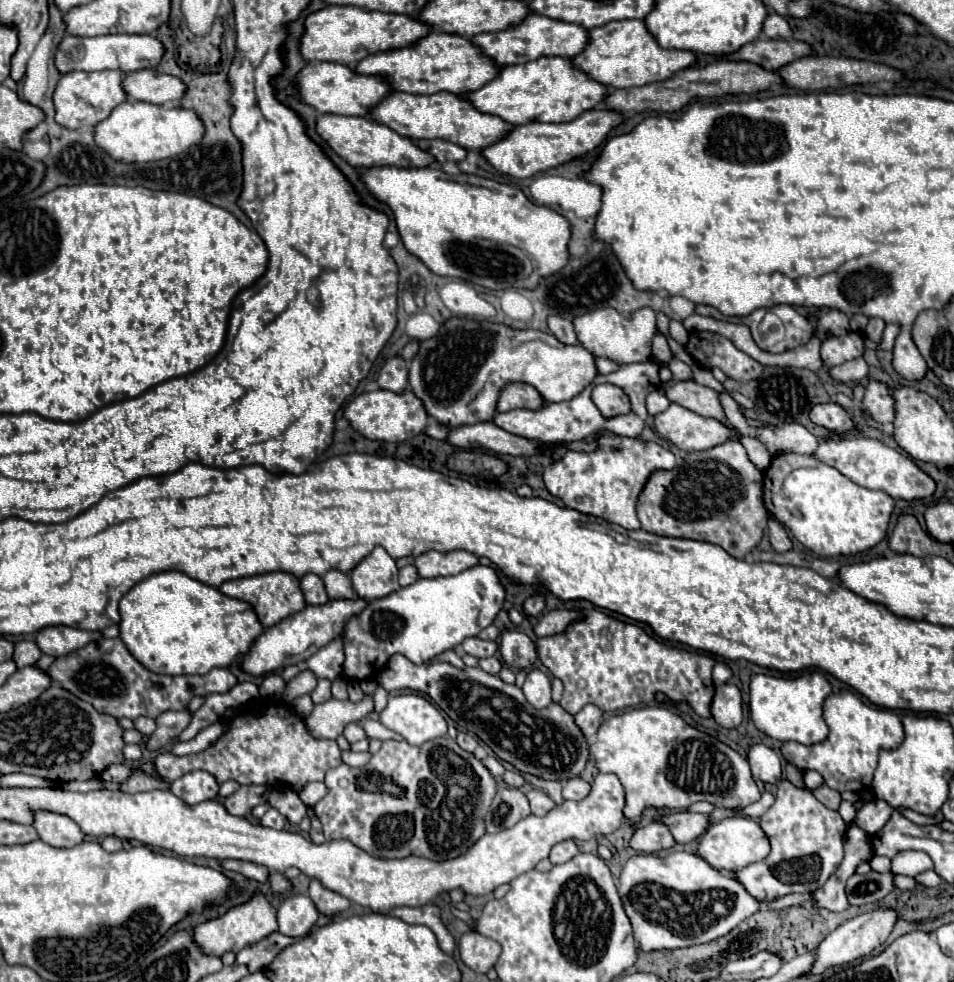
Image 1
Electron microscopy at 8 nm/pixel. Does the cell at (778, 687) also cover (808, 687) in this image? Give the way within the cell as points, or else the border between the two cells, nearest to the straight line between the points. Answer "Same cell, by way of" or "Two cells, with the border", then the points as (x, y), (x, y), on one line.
Same cell, by way of (789, 692)

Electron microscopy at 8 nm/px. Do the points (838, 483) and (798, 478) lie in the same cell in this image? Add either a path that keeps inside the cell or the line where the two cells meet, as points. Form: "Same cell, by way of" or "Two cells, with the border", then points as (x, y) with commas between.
Same cell, by way of (818, 479)

